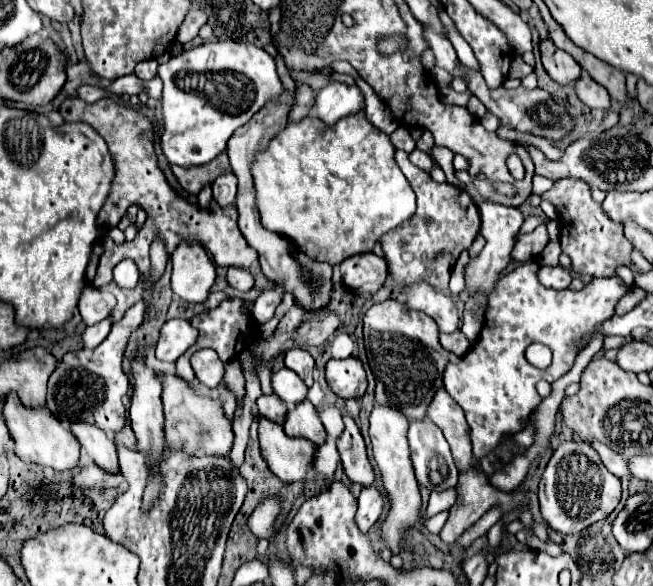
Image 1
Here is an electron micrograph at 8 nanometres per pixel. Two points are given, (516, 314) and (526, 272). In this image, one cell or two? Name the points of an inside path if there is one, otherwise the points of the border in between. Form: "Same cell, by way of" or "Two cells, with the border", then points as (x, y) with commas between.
Same cell, by way of (525, 318), (537, 300)

